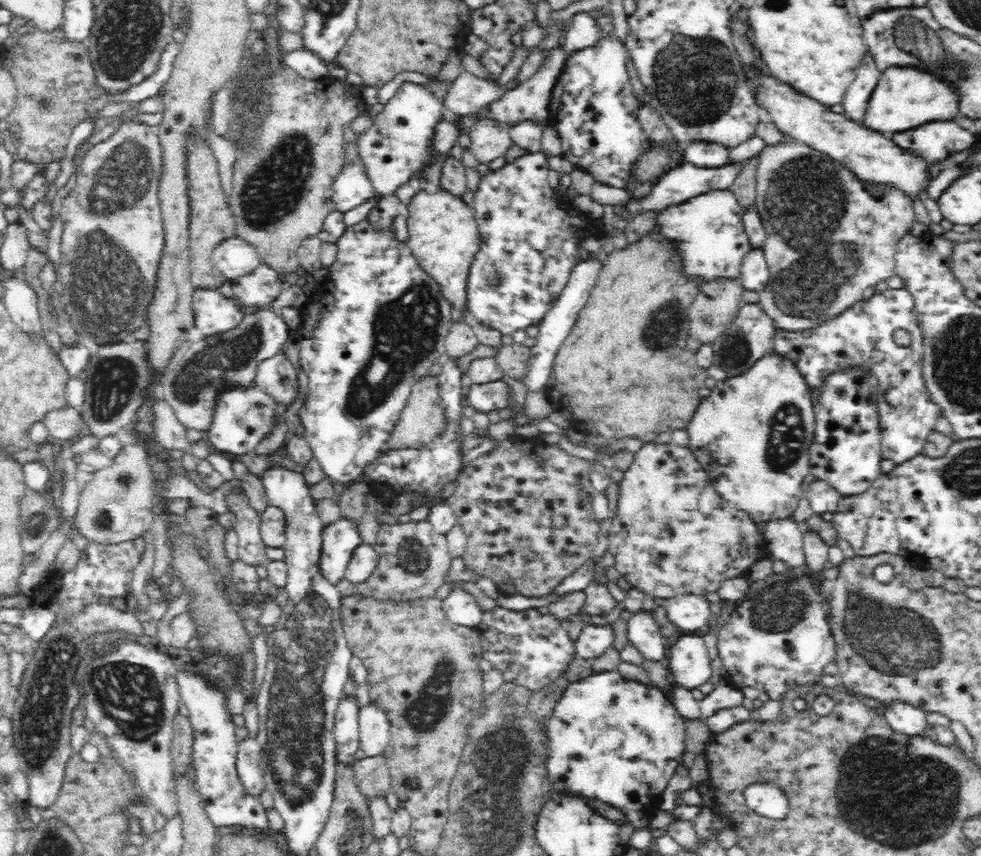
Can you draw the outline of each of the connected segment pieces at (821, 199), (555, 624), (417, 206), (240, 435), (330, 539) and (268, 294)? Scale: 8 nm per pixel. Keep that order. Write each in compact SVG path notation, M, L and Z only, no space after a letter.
M794 140L780 142L776 146L765 146L758 154L755 205L764 225L765 241L762 249L764 249L764 256L771 273L771 280L768 280L767 287L759 292L760 302L757 305L762 306L762 311L775 322L777 330L787 329L788 332L801 332L808 328L820 326L826 320L830 320L830 318L841 314L842 311L848 310L850 306L854 305L854 302L860 303L864 290L868 290L868 288L876 286L879 282L887 281L894 276L896 267L895 246L905 234L909 233L911 224L914 222L913 201L906 198L900 191L895 188L864 185L839 161L832 160L831 156Z
M497 606L483 611L481 622L476 626L482 639L483 658L493 667L502 671L505 681L514 681L526 688L538 691L560 680L560 674L568 668L572 658L578 658L575 641L568 634L566 622L562 622L552 613L542 614L537 608L527 610L508 610Z
M444 187L436 192L420 190L405 207L408 216L408 245L420 267L436 278L444 297L453 305L456 320L463 320L466 306L467 278L472 259L480 250L480 233L473 209L462 196Z
M254 382L247 387L226 386L216 393L215 401L212 424L205 430L204 438L221 453L231 453L235 456L250 453L273 430L278 416L277 404Z
M341 517L323 530L320 567L324 576L335 585L345 578L345 570L354 555L355 548L362 544L358 521Z
M260 264L247 276L232 282L234 293L244 307L266 310L285 290L281 274L268 264Z

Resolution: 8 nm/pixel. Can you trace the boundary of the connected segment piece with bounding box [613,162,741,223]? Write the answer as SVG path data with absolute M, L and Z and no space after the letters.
M680 162L677 167L673 169L668 169L660 177L657 184L652 188L652 191L648 196L644 198L632 198L624 204L624 212L617 217L614 214L613 219L622 218L628 223L632 218L652 210L652 212L661 212L668 206L675 204L680 204L685 200L690 200L695 196L703 195L704 193L710 192L712 190L724 190L728 189L729 186L734 182L738 171L740 170L741 164L738 166L730 166L726 164L718 168L700 168L692 163Z

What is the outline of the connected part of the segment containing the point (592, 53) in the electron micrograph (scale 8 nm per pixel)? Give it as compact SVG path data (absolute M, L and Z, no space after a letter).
M614 33L598 37L593 45L569 52L549 102L549 117L558 131L565 157L577 168L592 173L596 182L618 188L628 186L633 164L648 145L639 121L641 103L630 84L628 58L626 45Z

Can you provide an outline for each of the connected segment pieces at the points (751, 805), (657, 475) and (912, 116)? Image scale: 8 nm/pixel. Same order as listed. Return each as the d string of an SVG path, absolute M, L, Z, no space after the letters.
M754 782L743 792L748 809L759 817L783 820L790 813L790 798L775 782Z
M672 442L645 443L640 450L634 453L634 460L628 470L623 472L623 479L618 485L617 513L616 516L610 519L608 551L614 556L616 562L614 566L621 576L624 576L628 584L644 592L644 594L667 599L688 593L705 595L707 592L717 591L724 580L742 577L742 574L749 570L752 564L765 557L766 550L760 550L760 548L764 548L767 542L763 532L760 531L759 524L752 519L750 513L740 510L740 508L732 505L730 501L722 498L722 495L718 493L718 489L714 487L711 477L708 476L707 469L703 467L703 464L700 464L700 461L696 459L696 455L688 447L678 446Z
M888 68L872 90L860 124L878 132L906 132L926 122L952 120L958 114L957 92L928 74L914 68Z

